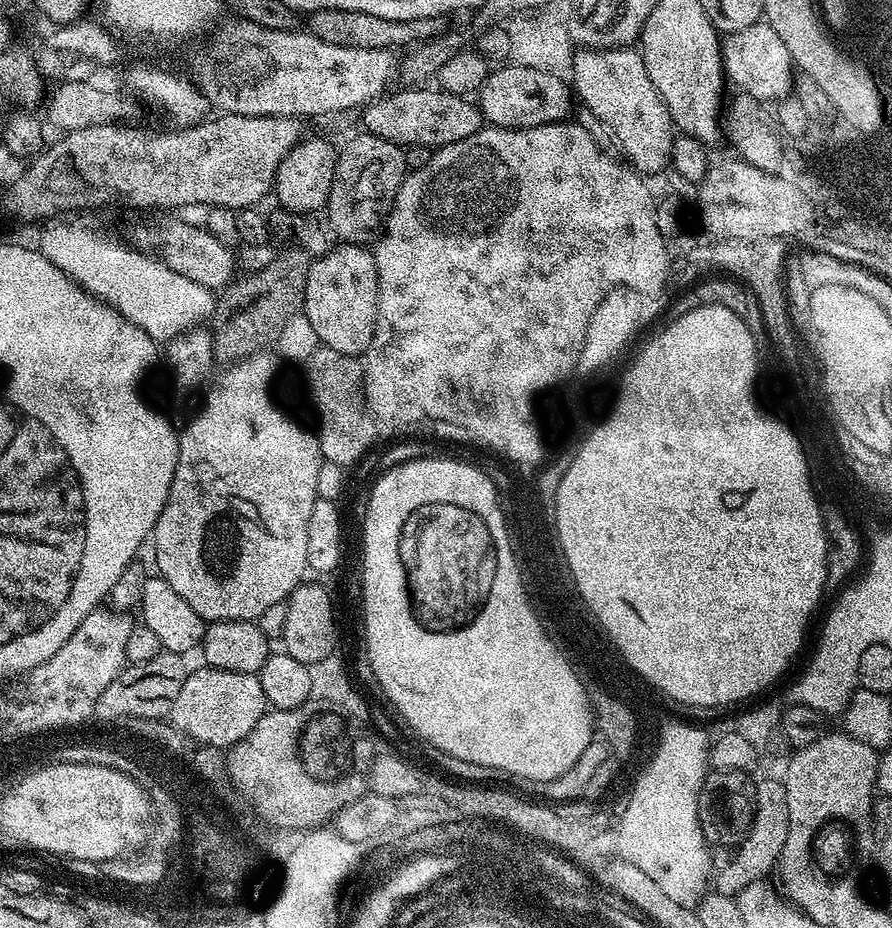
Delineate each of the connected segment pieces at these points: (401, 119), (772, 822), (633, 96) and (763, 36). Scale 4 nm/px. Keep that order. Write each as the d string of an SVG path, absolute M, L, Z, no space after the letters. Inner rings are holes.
M404 86L401 92L389 91L372 100L363 109L363 131L401 146L413 144L433 150L454 142L462 142L462 138L470 138L470 134L480 131L485 119L479 107L473 101L472 104L468 101L471 99L455 96L452 92L437 90L435 87L422 87Z
M766 778L755 783L755 816L751 829L746 838L739 845L732 858L732 862L717 871L714 878L715 889L723 895L739 895L746 886L756 880L767 877L767 873L777 867L780 861L782 847L786 844L789 829L789 811L787 809L786 790L781 779Z
M635 47L584 48L577 51L572 58L570 84L579 103L592 110L612 132L619 151L628 155L627 163L635 171L649 174L648 172L660 172L671 165L674 139L672 116L666 110L658 90L654 90L654 82L650 82L650 74L646 74L644 59Z
M757 22L746 26L746 30L729 32L723 37L724 75L737 84L739 91L755 100L773 102L780 100L792 88L794 65L782 38L774 34L767 22Z

